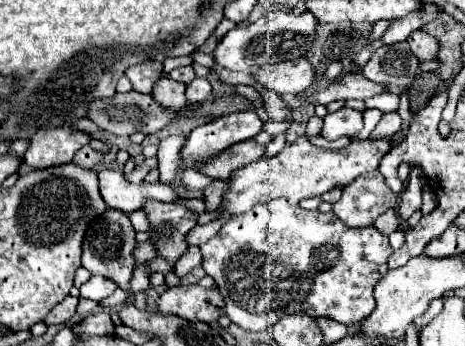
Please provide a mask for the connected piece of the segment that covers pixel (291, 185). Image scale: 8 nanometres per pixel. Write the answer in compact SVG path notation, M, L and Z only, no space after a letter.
M298 137L292 145L286 145L276 157L258 159L242 169L236 169L234 175L228 179L228 189L222 195L218 217L222 217L224 211L228 211L230 217L242 215L256 205L268 205L270 201L280 197L288 199L290 205L298 205L302 199L322 195L336 185L344 187L350 181L354 181L354 177L360 177L362 173L378 169L380 159L388 151L390 151L390 139L350 143L346 149L328 151L328 149L314 147L306 137Z

